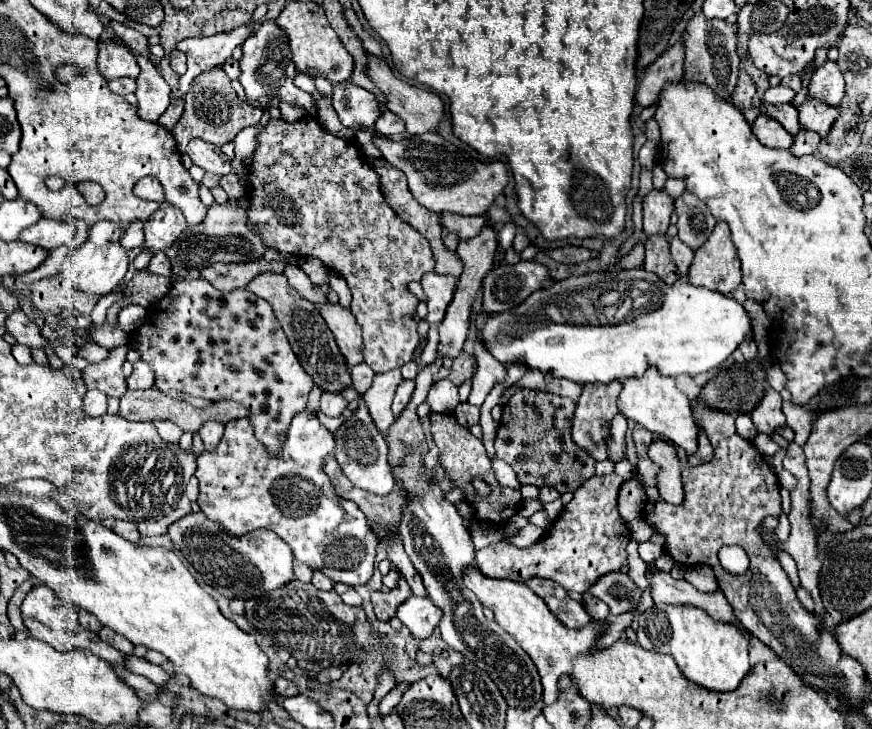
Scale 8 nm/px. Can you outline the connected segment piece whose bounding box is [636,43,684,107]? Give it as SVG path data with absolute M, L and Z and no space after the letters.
M676 43L644 71L636 89L636 103L642 107L654 105L660 99L664 85L678 83L682 77L684 77L684 47Z

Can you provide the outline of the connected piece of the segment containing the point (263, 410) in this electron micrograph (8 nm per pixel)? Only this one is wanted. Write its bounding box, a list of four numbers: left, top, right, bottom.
[132,279,314,455]

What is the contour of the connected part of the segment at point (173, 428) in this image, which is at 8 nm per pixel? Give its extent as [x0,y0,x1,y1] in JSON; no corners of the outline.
[154,419,182,443]

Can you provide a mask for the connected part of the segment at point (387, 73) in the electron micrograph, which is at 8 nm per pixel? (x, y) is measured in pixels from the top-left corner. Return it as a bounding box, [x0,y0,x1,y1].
[366,53,444,135]

